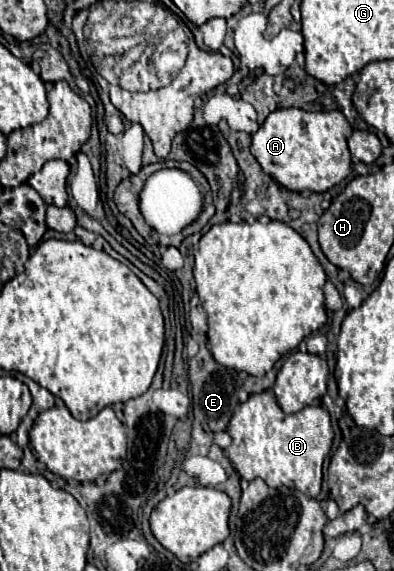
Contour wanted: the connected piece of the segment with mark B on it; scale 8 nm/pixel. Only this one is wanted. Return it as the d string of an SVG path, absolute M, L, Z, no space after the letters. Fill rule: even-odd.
M263 391L251 395L231 417L229 435L233 437L233 443L225 453L243 479L253 481L261 477L269 487L293 487L307 497L319 495L321 465L333 443L331 418L325 407L309 405L293 415L285 415L279 409L273 391Z

